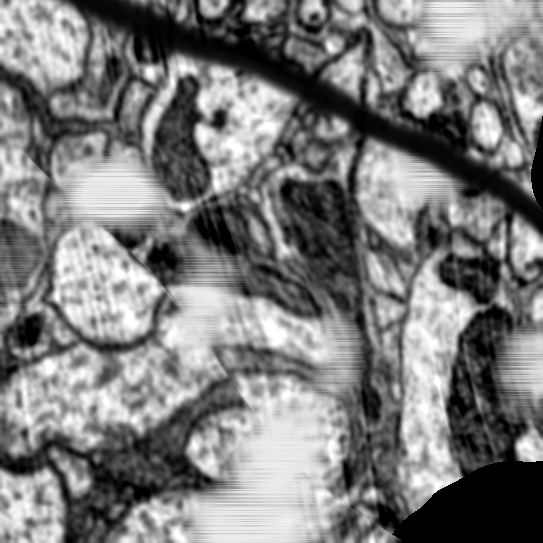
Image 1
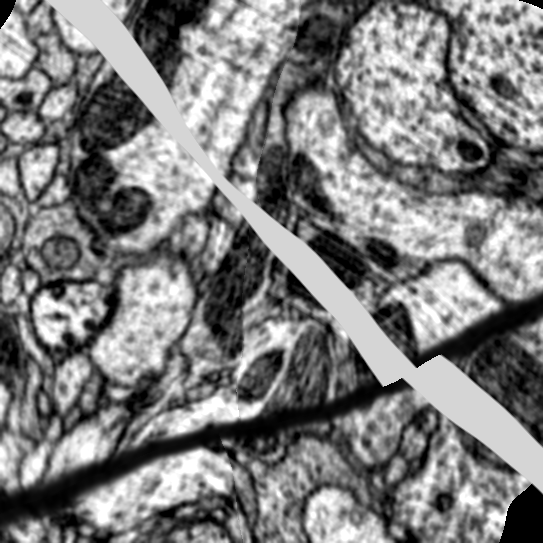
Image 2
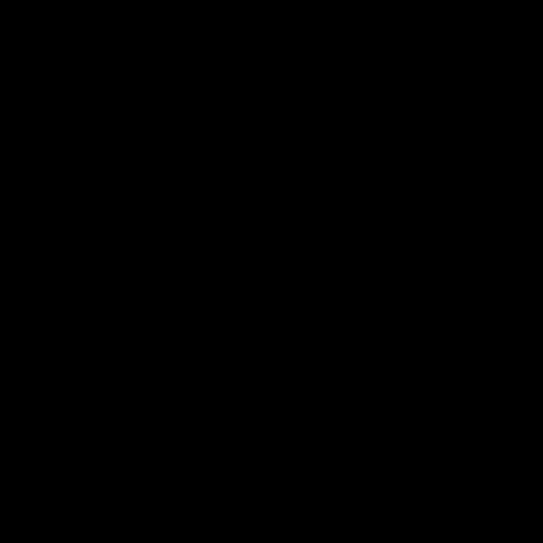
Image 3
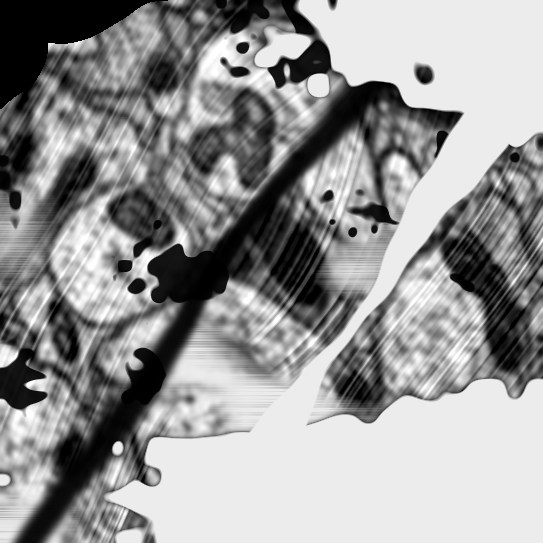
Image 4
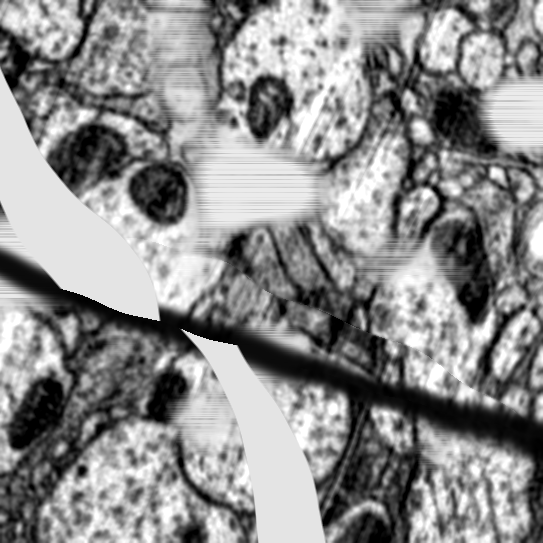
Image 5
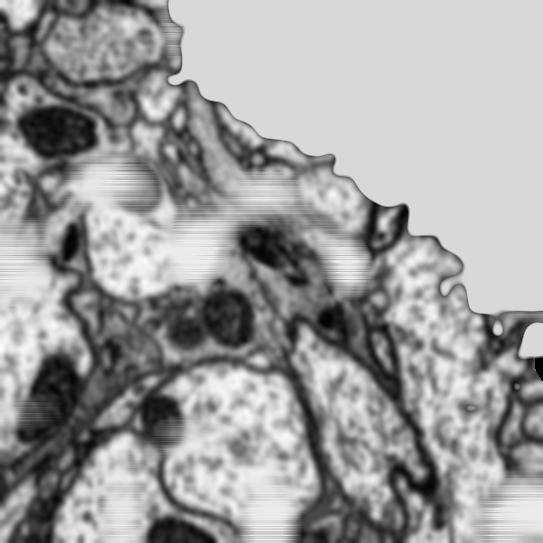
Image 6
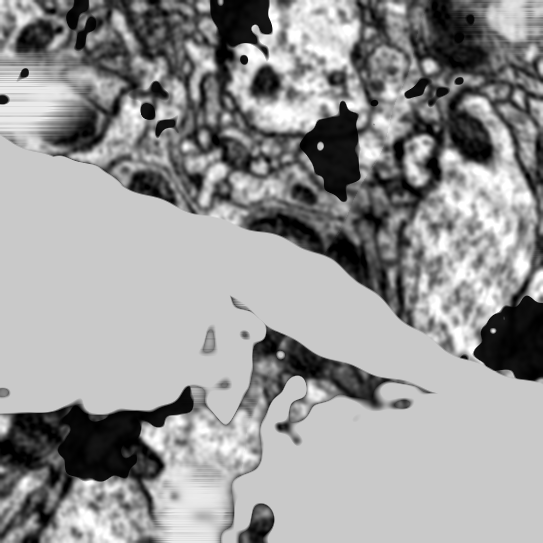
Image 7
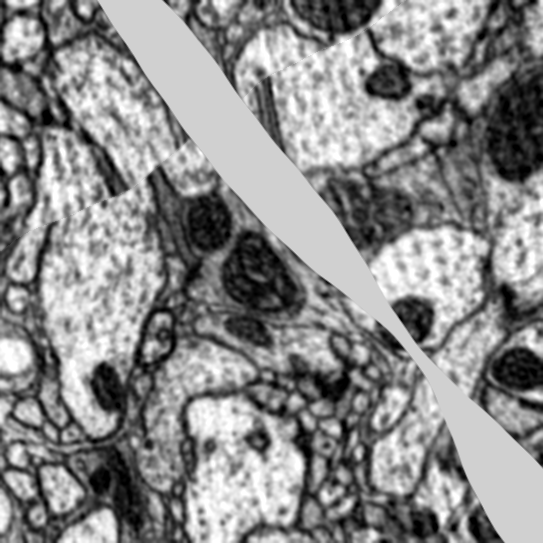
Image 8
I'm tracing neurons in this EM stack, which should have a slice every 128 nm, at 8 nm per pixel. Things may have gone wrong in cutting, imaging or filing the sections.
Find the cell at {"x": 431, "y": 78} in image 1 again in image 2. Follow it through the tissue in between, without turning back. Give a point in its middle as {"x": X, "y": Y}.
{"x": 0, "y": 390}

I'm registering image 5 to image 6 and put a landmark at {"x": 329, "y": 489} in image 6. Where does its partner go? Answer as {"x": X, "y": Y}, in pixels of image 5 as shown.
{"x": 359, "y": 427}

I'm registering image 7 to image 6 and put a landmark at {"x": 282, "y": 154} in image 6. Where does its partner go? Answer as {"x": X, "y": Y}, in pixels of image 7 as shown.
{"x": 291, "y": 139}

